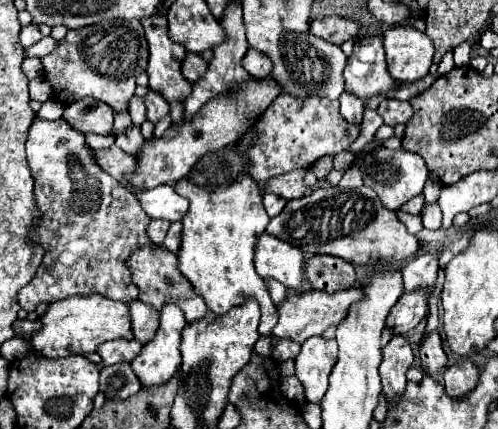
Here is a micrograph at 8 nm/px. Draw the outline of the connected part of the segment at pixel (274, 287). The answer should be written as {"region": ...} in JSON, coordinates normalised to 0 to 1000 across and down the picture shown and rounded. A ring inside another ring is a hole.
{"region":[[[548,648],[532,650],[532,662],[552,711],[560,711],[576,692],[576,671]]]}

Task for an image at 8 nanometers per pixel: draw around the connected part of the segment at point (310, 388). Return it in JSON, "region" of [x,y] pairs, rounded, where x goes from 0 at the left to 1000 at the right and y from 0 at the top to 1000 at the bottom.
{"region":[[[645,783],[616,788],[592,834],[592,876],[608,895],[616,937],[645,937],[657,900],[661,872],[677,844],[677,797],[649,793]]]}

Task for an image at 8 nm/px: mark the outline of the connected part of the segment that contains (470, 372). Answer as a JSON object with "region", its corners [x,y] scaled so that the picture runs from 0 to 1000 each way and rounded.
{"region":[[[922,834],[894,858],[894,909],[906,928],[926,928],[962,895],[962,876],[962,858],[942,834]]]}

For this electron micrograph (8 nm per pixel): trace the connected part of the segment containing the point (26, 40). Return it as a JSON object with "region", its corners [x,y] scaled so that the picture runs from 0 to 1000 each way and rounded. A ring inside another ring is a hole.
{"region":[[[58,56],[58,61],[46,61],[46,65],[42,65],[42,103],[46,103],[46,112],[62,112],[62,107],[74,103],[82,89],[86,89],[86,79],[78,75],[74,61]]]}

